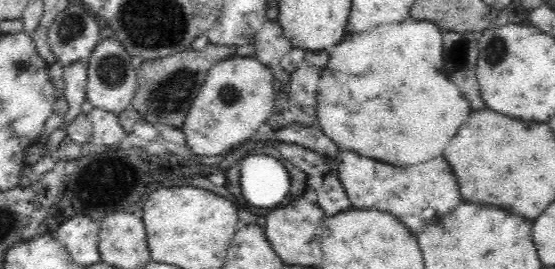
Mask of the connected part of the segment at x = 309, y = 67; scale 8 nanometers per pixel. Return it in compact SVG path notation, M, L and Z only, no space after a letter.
M307 50L304 60L290 74L288 91L289 109L294 113L297 123L319 126L316 114L317 87L323 69L327 67L327 51Z

